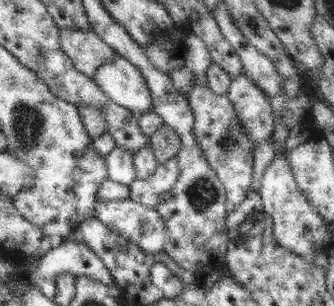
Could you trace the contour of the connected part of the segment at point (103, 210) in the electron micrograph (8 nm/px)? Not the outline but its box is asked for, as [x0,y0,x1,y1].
[94,198,168,254]

